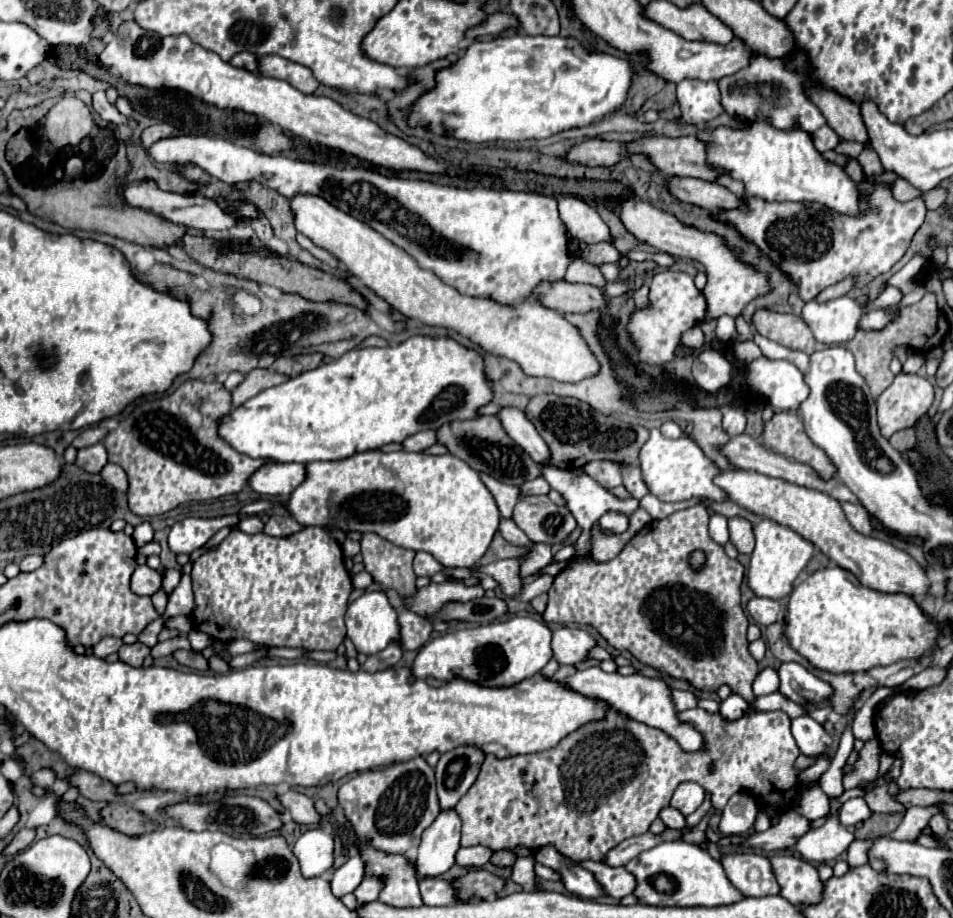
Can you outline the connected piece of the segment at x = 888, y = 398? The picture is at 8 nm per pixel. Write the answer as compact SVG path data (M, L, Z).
M896 374L894 382L878 396L878 428L884 438L914 426L932 406L934 386L918 374Z

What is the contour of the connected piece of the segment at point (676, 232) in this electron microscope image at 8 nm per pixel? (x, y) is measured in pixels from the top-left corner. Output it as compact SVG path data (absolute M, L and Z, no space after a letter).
M618 196L612 198L618 204L618 216L626 230L634 234L640 242L646 242L654 246L660 252L666 252L670 256L684 256L684 258L694 258L706 266L708 272L708 284L702 290L706 298L706 322L716 320L720 316L732 316L736 318L742 308L756 296L768 292L768 282L764 274L750 270L748 266L740 264L736 260L736 254L728 250L722 240L716 234L706 234L690 226L682 226L672 214L654 208L650 202L644 202L634 196Z

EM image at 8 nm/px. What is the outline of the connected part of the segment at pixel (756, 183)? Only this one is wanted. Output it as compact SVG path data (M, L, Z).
M752 122L752 126L746 126L744 130L732 130L732 128L716 128L716 130L700 130L698 138L708 142L708 162L714 166L722 166L732 174L732 178L742 180L746 186L746 196L758 196L768 202L784 202L784 200L796 200L796 202L818 202L826 208L832 208L842 214L858 214L858 190L856 184L844 174L844 168L824 160L814 144L810 134L802 130L782 132L772 128L766 122Z

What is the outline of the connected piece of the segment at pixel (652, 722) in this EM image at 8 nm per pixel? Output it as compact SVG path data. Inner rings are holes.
M586 668L586 670L578 670L574 676L566 678L564 684L570 686L572 690L578 690L580 694L588 694L588 696L606 700L618 712L624 712L632 720L638 720L646 726L652 726L652 728L666 732L668 736L672 736L680 744L680 748L684 752L700 752L704 748L704 736L696 730L696 726L690 724L690 722L682 722L678 718L676 706L672 702L672 688L662 678L648 678L648 676L642 676L642 674L622 676L618 672L606 674L600 668Z

